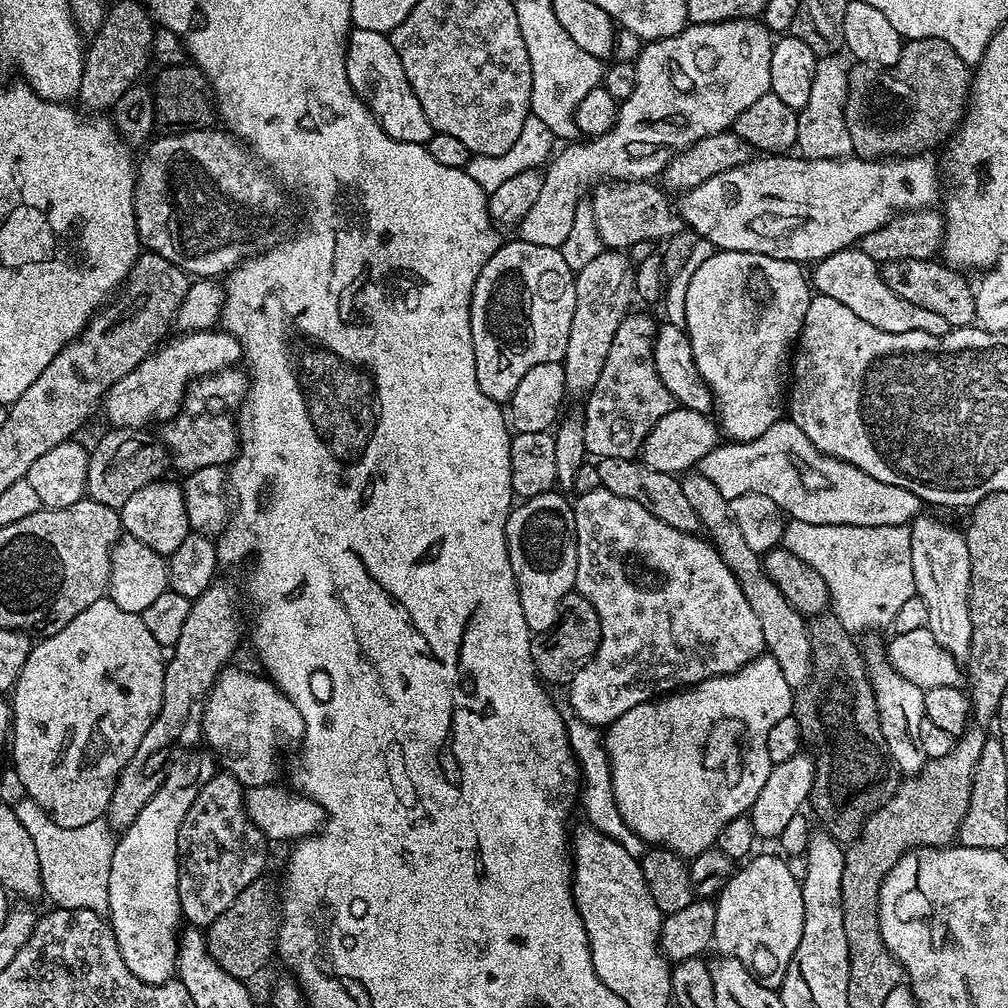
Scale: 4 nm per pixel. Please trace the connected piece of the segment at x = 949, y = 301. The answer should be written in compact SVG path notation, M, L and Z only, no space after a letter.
M902 258L883 265L882 275L886 286L890 286L890 290L894 290L898 298L906 298L906 302L914 302L914 306L922 306L922 310L934 310L934 314L942 314L949 329L966 328L975 321L976 293L973 285L968 285L963 271L939 259Z

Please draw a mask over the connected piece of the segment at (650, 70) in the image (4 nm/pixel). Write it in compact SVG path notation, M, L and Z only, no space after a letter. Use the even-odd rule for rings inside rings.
M756 18L713 24L689 23L677 36L647 41L640 57L635 57L634 60L636 89L625 100L619 101L614 126L606 134L585 139L585 144L569 143L565 152L557 151L551 157L544 172L544 185L538 202L530 207L530 218L518 225L519 239L534 242L534 246L563 249L564 243L572 236L572 227L576 224L576 207L580 204L584 183L595 186L603 180L651 181L663 173L678 153L698 142L698 138L729 131L742 110L754 106L758 98L772 91L770 54L773 43L773 33Z

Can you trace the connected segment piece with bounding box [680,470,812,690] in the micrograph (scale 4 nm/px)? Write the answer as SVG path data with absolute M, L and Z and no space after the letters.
M692 470L680 480L682 494L686 494L694 514L698 514L698 522L706 533L707 539L716 548L716 553L726 562L726 566L734 574L739 588L746 596L750 608L761 623L764 647L767 655L773 656L782 666L782 675L794 690L799 690L808 683L812 673L812 655L810 654L809 621L778 590L778 586L765 571L761 553L750 550L738 522L734 522L728 500L722 498L718 486L710 482L699 470Z

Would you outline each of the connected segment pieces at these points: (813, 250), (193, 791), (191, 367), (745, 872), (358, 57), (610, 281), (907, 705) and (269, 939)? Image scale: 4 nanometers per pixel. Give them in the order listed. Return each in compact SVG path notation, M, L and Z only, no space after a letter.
M760 154L734 166L734 170L726 170L726 174L714 174L702 186L683 193L679 197L678 215L699 239L708 240L716 250L766 254L804 266L807 260L825 260L843 248L859 245L861 236L878 230L894 214L933 207L942 196L936 177L938 160L934 157L921 154L887 160L806 160L799 154Z
M208 750L200 751L189 751L180 758L185 760L177 759L169 767L154 798L142 806L138 818L134 818L127 829L119 833L112 852L106 919L112 925L122 962L130 966L130 974L147 984L165 984L177 975L176 951L180 948L178 937L182 931L178 834L186 810L190 810L194 798L198 798L198 790L218 771L215 755Z
M223 330L185 332L177 337L177 340L169 339L138 367L130 370L126 378L121 378L114 382L114 386L110 386L102 401L102 413L104 412L111 427L144 430L152 426L148 424L155 420L171 420L180 409L184 392L191 381L231 368L237 363L235 360L239 361L242 356L240 342Z
M756 854L740 867L733 871L728 885L714 900L717 910L714 948L720 956L733 956L742 962L757 980L776 990L789 975L802 938L804 903L800 881L790 874L787 859L781 857L779 860L776 856Z
M353 27L348 33L344 58L350 86L375 114L382 130L398 142L427 145L434 130L406 78L406 70L402 70L402 58L398 58L398 50L394 50L391 39L383 32Z
M600 250L578 268L575 277L574 318L570 322L570 338L562 363L567 391L587 394L598 382L602 366L606 366L606 354L610 354L618 326L633 307L634 264L623 251Z
M883 647L867 649L866 663L878 706L878 722L888 751L888 759L895 767L897 764L902 771L908 772L904 774L915 774L926 763L926 757L920 745L920 727L926 719L924 715L925 689L914 686L914 682L902 678L902 674L895 672L892 665L888 663Z
M261 878L254 881L215 922L208 925L208 949L212 957L226 970L228 974L239 980L251 981L251 976L256 976L268 963L277 951L276 938L280 934L280 905L278 892L267 884L267 879Z

